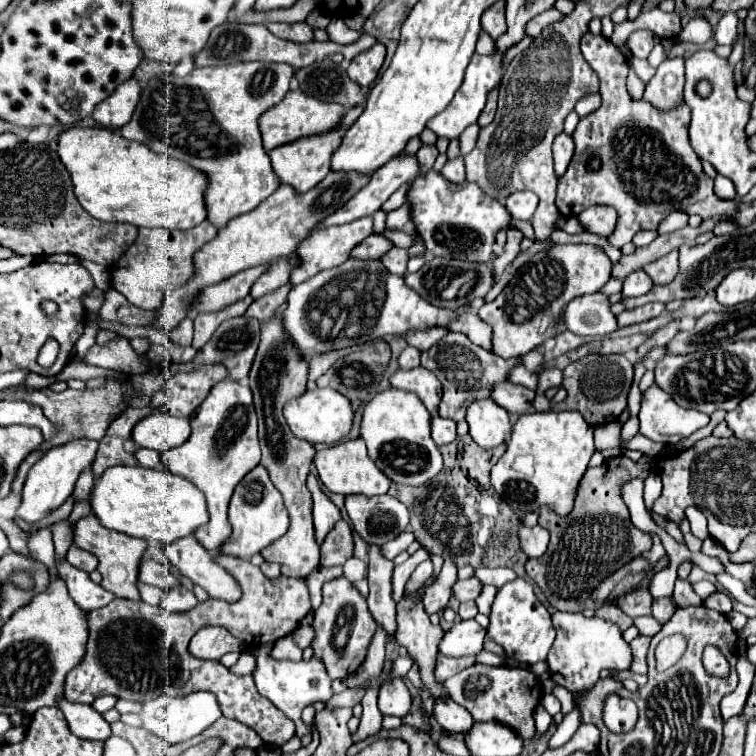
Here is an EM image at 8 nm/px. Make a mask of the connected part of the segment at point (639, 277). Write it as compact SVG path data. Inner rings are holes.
M635 271L631 275L627 275L627 279L623 281L623 297L639 297L645 295L647 291L651 291L653 281L645 271Z

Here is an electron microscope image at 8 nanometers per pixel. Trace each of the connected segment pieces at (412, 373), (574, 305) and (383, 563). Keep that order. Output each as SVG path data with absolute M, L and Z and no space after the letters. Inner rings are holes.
M415 367L415 369L399 369L393 377L391 377L391 385L395 389L403 389L403 391L411 391L415 393L423 405L435 413L441 401L441 383L435 377L435 373L431 373L425 367Z
M591 293L571 299L563 309L563 323L575 335L603 337L611 333L611 327L617 327L615 315L609 309L607 295Z
M379 547L369 549L369 611L375 619L375 623L383 625L389 635L395 633L397 623L395 623L395 603L391 599L391 571L393 563L389 559L383 559L379 555Z

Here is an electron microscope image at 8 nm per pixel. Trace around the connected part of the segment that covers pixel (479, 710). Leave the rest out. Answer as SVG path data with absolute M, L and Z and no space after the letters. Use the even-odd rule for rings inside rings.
M471 665L459 675L453 675L447 679L445 689L449 697L463 705L475 721L499 721L507 727L513 727L521 739L533 739L535 737L535 709L541 701L543 685L541 679L535 677L525 667L487 667L487 665Z

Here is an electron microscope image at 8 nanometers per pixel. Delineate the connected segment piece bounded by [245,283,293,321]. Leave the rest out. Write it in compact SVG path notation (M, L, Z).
M285 283L285 285L279 287L277 291L273 291L273 293L269 293L269 295L263 295L263 297L255 299L255 301L251 303L251 307L247 309L245 315L257 317L259 321L263 321L265 317L273 315L275 309L277 309L281 303L287 301L287 295L289 295L289 289L291 289L291 287L293 287L291 283Z

